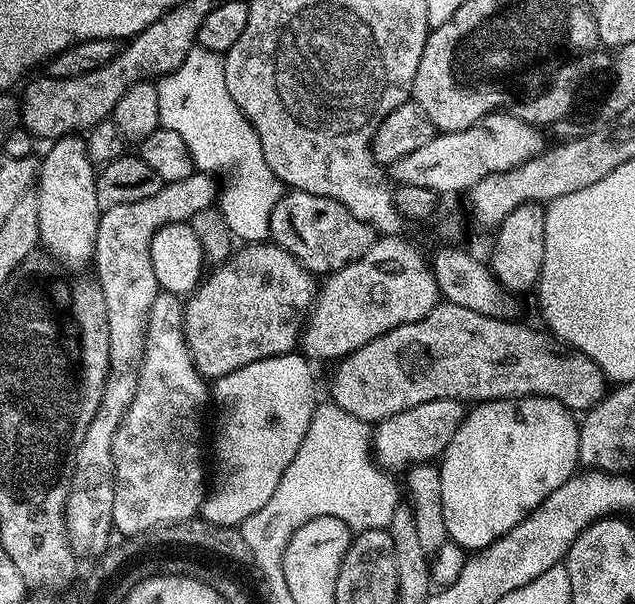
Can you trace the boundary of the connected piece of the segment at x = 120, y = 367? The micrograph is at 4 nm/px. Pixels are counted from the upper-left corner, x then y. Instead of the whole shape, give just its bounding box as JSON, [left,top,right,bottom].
[65,172,217,558]

